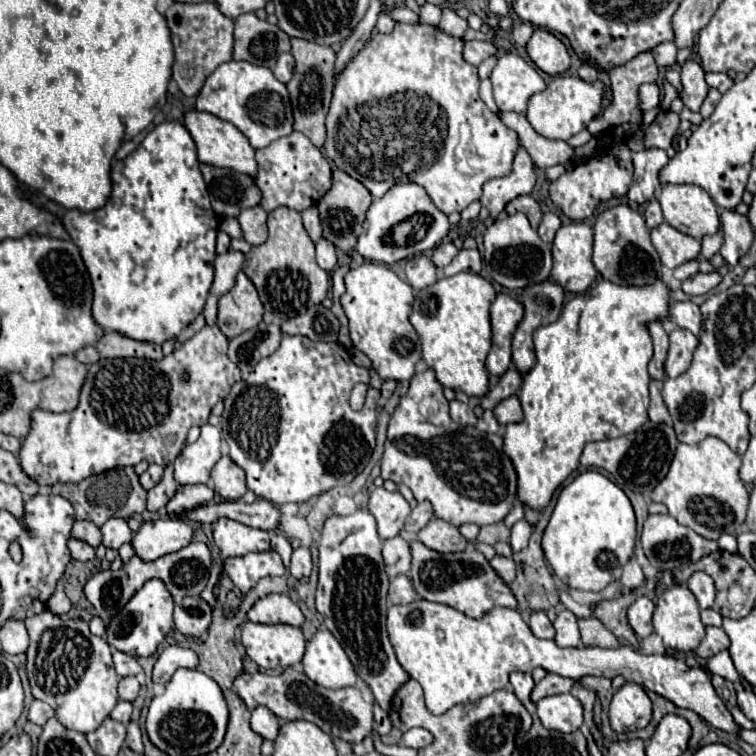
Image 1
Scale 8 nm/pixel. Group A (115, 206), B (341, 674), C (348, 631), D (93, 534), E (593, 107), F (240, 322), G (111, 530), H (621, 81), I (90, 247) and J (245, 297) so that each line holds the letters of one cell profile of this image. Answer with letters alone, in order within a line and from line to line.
A I
B
C
D
E
F J
G
H

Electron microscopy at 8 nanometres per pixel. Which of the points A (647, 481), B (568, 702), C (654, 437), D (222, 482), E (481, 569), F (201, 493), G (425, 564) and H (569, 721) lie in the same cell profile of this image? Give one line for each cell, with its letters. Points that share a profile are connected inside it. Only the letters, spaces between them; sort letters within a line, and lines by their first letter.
A C
B H
D
E G
F

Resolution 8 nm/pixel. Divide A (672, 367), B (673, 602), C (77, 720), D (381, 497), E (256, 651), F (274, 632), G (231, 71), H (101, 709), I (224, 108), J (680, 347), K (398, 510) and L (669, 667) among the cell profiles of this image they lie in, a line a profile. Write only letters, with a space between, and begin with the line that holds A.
A J
B
C H
D K
E F
G I
L

